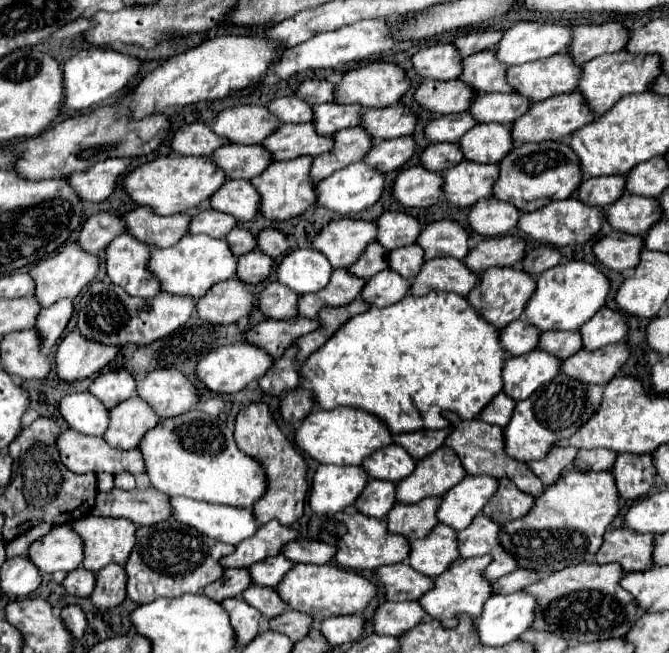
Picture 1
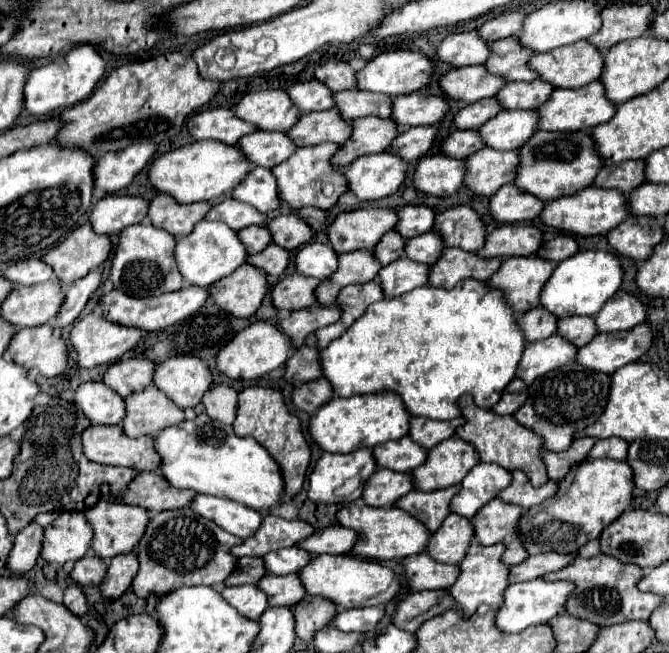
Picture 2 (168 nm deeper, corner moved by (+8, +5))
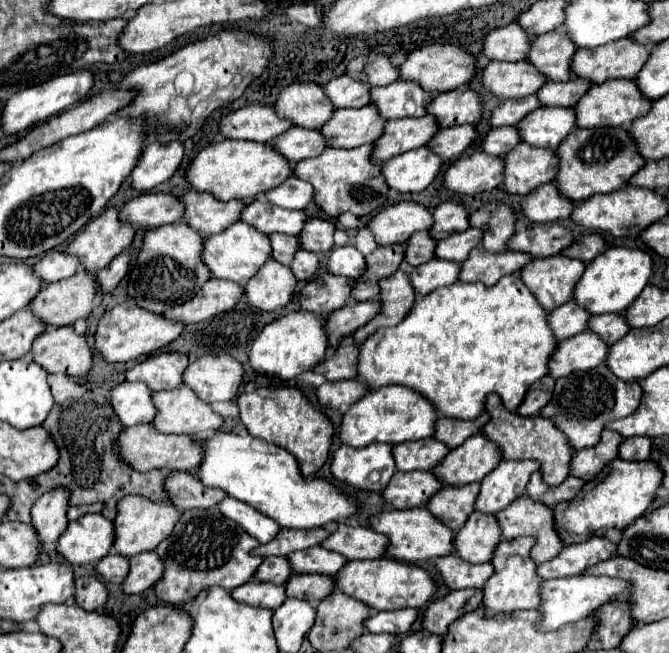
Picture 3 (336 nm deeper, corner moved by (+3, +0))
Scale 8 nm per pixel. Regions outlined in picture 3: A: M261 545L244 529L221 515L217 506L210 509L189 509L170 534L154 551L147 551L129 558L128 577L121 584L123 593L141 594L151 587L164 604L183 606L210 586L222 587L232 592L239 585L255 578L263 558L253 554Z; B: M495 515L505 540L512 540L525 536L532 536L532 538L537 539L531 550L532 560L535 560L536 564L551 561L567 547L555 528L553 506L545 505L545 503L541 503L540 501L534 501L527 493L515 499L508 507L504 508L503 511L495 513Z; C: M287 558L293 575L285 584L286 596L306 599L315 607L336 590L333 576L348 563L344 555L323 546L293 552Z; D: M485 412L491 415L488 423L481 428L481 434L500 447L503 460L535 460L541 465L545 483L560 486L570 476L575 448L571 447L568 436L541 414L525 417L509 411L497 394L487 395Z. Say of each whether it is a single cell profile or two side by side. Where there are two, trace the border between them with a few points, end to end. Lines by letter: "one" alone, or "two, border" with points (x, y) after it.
A: two, border (156, 550), (156, 553), (163, 561), (164, 569), (163, 574), (155, 583), (155, 587)
B: one
C: two, border (293, 574), (296, 572), (320, 573), (332, 576)
D: one

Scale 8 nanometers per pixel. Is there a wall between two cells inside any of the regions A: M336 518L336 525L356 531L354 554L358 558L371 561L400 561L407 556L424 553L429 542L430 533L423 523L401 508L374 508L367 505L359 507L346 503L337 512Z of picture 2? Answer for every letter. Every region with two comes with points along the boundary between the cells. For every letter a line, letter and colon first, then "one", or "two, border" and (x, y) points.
A: one

